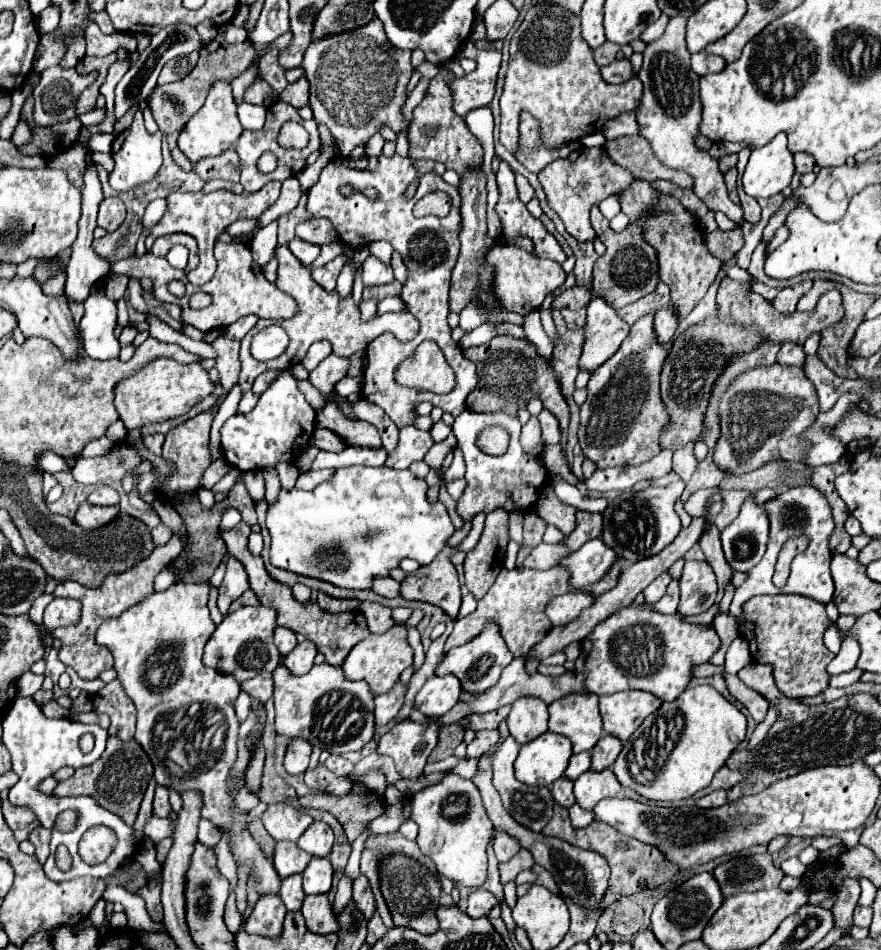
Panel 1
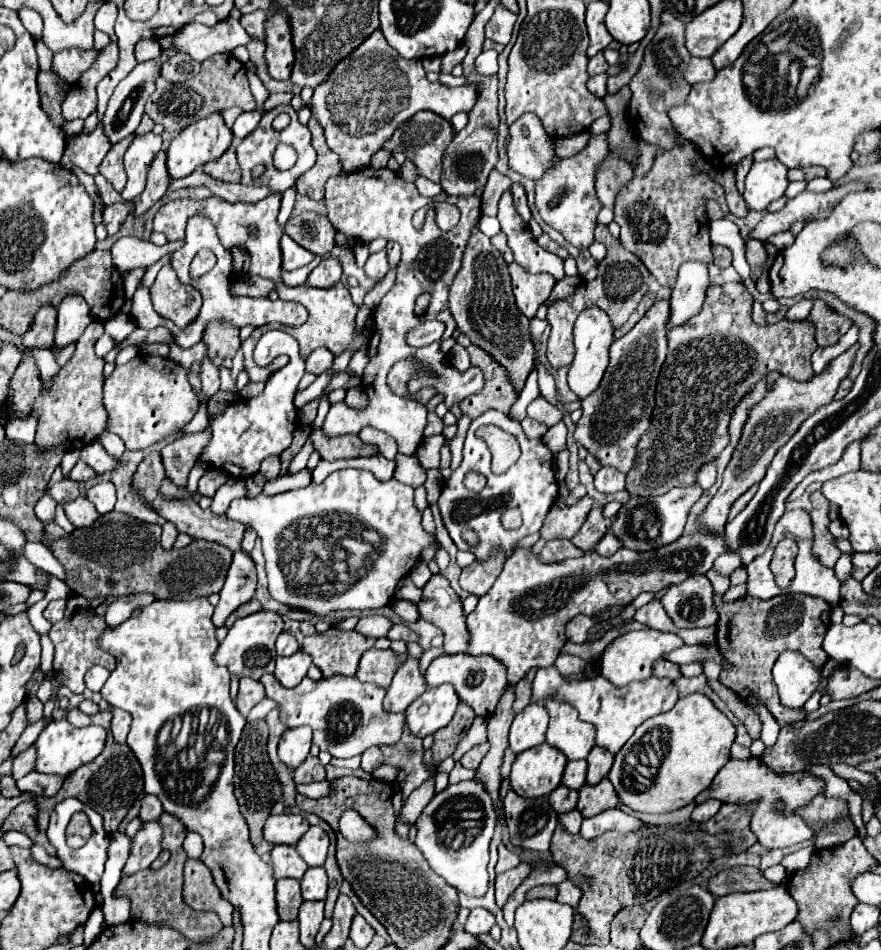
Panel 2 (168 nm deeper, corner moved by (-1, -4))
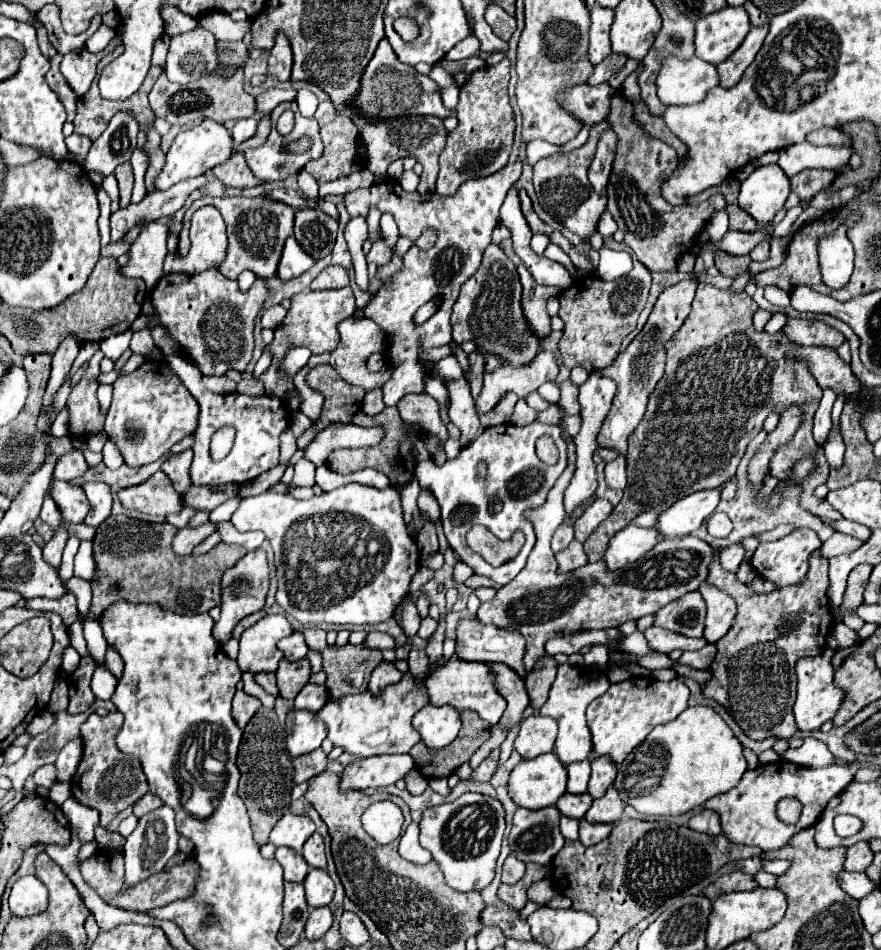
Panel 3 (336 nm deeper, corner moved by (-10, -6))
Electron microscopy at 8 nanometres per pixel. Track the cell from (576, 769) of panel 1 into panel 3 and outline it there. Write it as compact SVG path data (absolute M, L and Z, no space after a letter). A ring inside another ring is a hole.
M589 759L567 765L567 773L569 773L567 791L569 793L585 793L587 791L587 783L589 783L589 773L591 773Z

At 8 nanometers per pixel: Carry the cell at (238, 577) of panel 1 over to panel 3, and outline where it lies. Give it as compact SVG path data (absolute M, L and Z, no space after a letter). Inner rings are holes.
M263 549L249 551L243 559L239 559L227 575L223 575L223 603L221 603L221 617L213 627L213 637L223 645L229 641L233 627L247 615L263 609L265 597L269 591L269 569L267 569L267 557Z

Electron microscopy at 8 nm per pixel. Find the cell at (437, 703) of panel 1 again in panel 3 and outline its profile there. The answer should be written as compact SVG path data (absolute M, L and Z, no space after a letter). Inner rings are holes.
M425 705L415 713L413 727L419 731L427 747L441 749L457 737L461 729L461 717L459 711L455 711L455 707Z

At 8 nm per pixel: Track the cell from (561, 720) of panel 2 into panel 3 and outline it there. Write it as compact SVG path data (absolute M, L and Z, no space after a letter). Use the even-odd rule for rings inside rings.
M569 663L559 667L557 677L555 677L555 681L551 685L551 691L549 691L549 699L541 707L539 713L557 719L558 735L553 751L557 751L559 759L565 765L591 757L591 733L589 733L587 721L585 721L585 709L595 697L603 695L609 689L609 685L611 683L609 683L605 671L595 671L595 669L589 669L589 667L573 667Z

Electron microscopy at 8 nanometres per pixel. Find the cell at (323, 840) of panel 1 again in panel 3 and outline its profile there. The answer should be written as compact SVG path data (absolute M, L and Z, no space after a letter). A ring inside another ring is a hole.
M313 833L307 839L307 843L303 845L303 857L309 863L309 867L317 867L317 869L325 869L327 867L325 843L323 843L323 837L319 833Z

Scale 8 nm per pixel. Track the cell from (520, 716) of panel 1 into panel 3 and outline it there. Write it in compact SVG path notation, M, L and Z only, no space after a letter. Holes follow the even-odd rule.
M531 715L521 723L519 735L515 739L515 749L523 759L533 759L553 749L555 735L557 735L555 719Z

